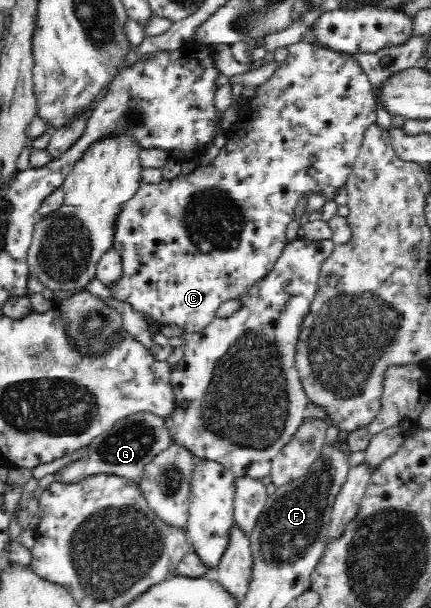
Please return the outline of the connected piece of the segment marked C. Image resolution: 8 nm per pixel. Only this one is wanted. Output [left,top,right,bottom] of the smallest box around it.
[110,41,377,335]

